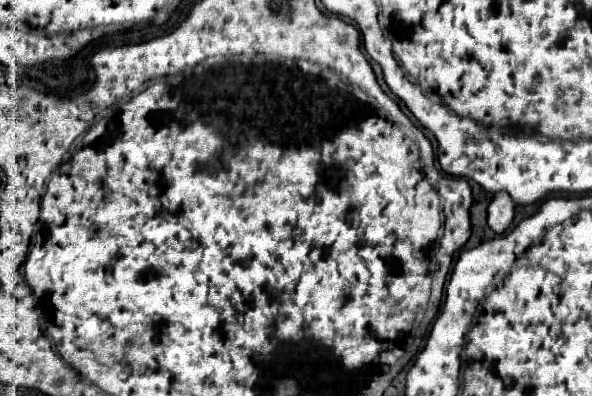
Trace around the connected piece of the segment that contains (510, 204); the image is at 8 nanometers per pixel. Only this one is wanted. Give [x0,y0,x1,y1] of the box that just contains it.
[487,192,515,234]

